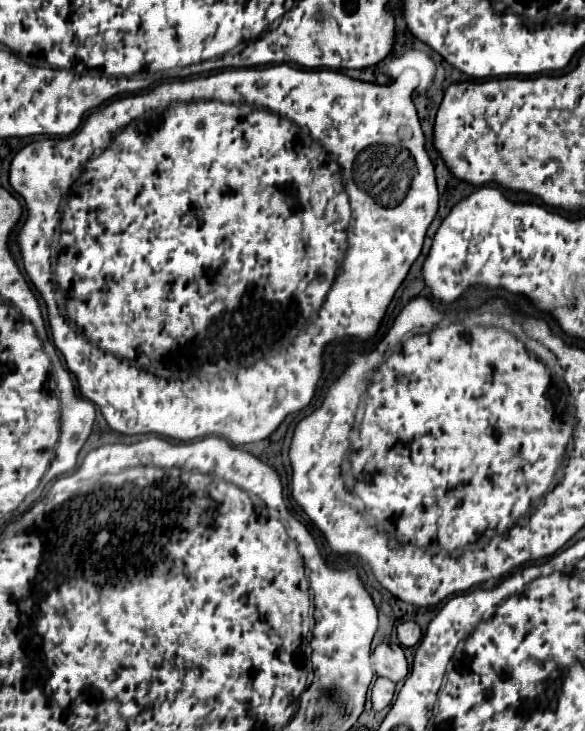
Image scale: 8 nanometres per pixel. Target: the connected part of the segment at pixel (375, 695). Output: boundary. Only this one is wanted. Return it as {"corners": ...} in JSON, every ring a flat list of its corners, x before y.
{"corners":[[378,677,372,687,372,709,382,711,386,705,390,705,390,701,394,697,394,689,396,689,396,685,392,681]]}

